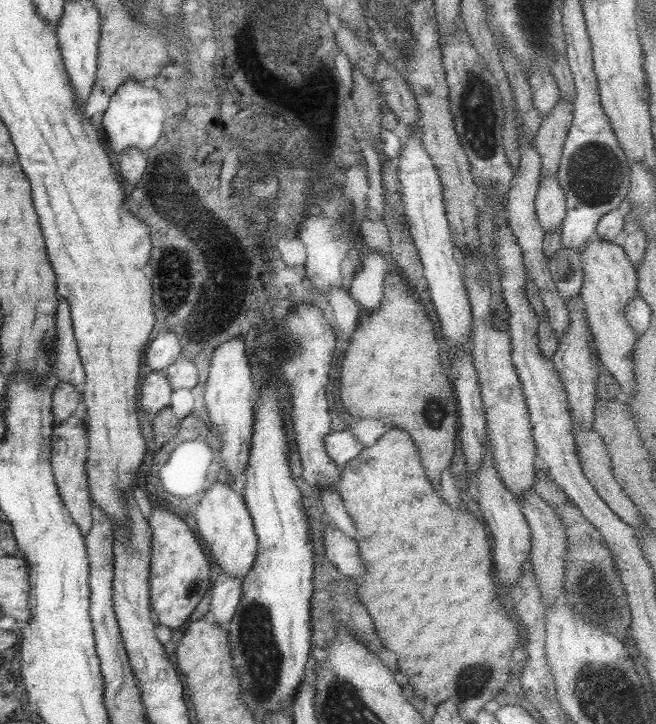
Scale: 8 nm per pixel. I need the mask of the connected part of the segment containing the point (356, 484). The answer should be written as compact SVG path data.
M389 429L384 432L371 446L363 447L355 458L348 460L339 469L338 481L336 482L337 494L342 500L350 521L355 527L354 541L357 545L359 560L362 562L363 572L355 579L356 597L358 602L363 604L373 620L375 634L379 636L381 644L385 650L393 652L397 656L397 670L407 676L409 686L413 688L415 696L421 700L427 700L429 704L439 704L445 700L451 700L459 704L462 700L491 700L495 692L503 686L509 674L508 660L511 652L517 646L519 631L510 618L510 611L501 610L501 601L495 592L495 582L493 582L494 569L491 568L491 547L487 539L487 530L481 520L468 513L467 507L451 510L441 502L433 486L427 482L423 467L419 463L419 456L411 440L411 437L401 430Z

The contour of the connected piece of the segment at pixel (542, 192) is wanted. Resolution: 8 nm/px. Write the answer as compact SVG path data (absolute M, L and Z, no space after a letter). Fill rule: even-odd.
M539 176L534 197L534 212L544 232L559 230L565 217L565 200L561 187L553 177Z

